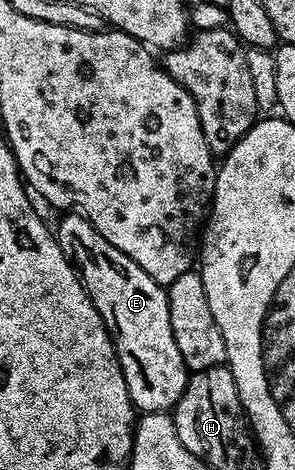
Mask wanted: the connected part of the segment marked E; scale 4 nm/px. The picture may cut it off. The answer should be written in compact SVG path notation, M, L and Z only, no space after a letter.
M67 211L62 214L57 228L61 251L75 266L93 307L101 315L105 327L109 331L111 341L115 345L115 354L121 363L121 371L125 375L125 387L129 387L129 399L140 414L166 413L174 410L175 404L187 386L189 371L181 359L181 351L177 351L177 339L173 339L173 323L169 323L169 299L164 286L158 285L125 251L117 251L105 235L101 235L89 223L89 219L81 213Z

